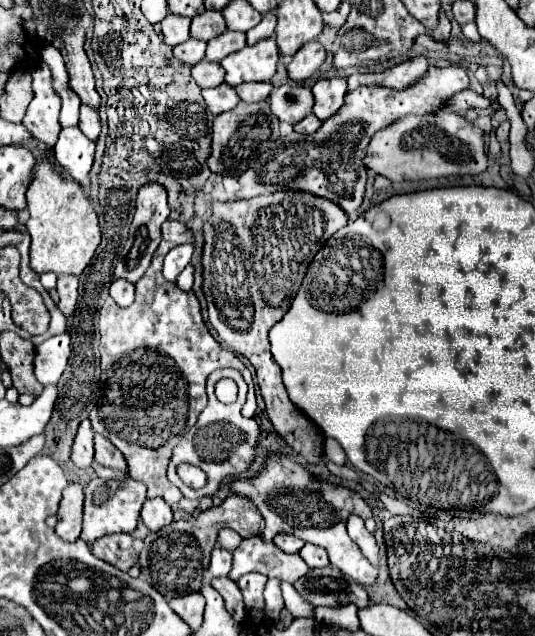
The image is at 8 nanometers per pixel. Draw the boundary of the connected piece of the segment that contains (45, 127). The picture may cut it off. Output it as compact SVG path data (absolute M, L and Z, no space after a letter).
M46 63L32 65L30 69L34 83L34 99L24 117L24 127L32 133L32 137L42 139L50 147L56 143L56 135L60 133L58 113L60 113L60 97L52 89L52 77Z

